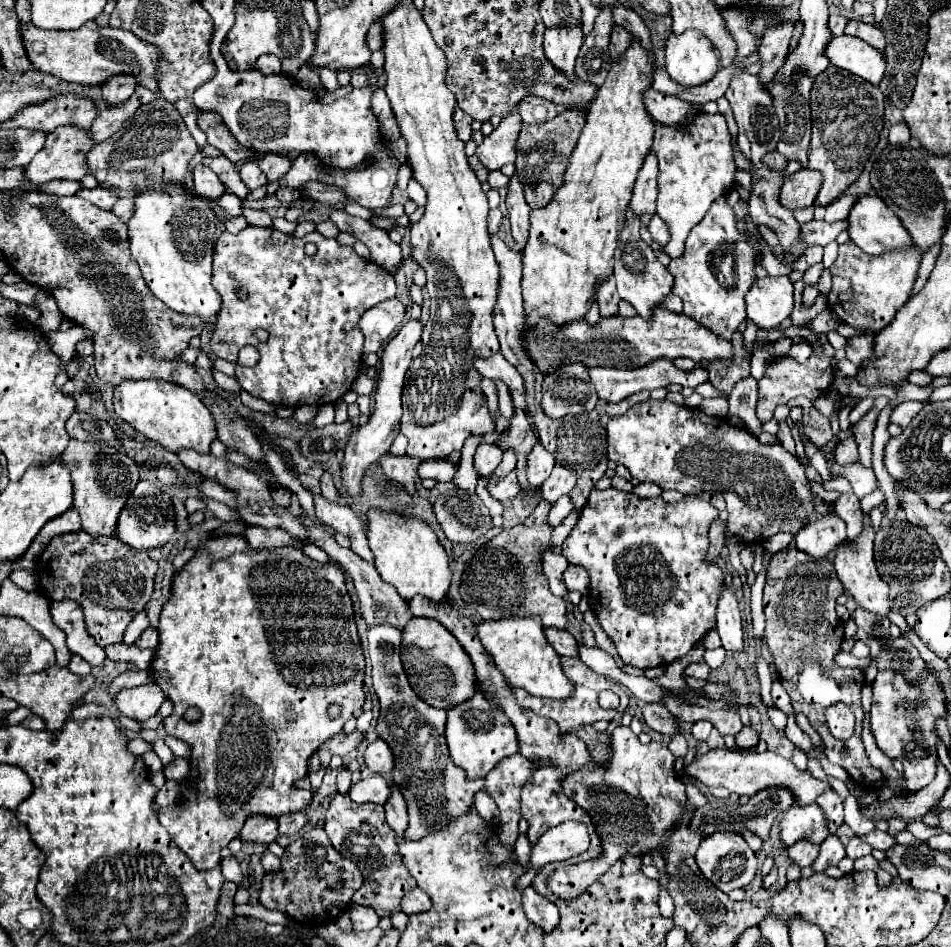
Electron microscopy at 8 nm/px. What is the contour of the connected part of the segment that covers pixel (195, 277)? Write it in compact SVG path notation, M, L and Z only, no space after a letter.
M172 185L164 191L142 191L136 199L134 217L128 221L128 237L132 257L138 261L142 269L142 277L148 287L160 301L164 301L170 309L186 315L198 315L202 321L212 323L220 313L220 295L212 287L212 251L214 251L214 229L216 217L208 203L196 197L194 191L182 191L178 185Z

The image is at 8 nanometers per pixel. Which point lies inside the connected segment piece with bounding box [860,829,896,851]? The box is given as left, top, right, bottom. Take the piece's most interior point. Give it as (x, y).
(878, 839)

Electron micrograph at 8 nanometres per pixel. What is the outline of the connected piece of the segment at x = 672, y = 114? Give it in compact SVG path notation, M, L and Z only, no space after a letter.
M650 87L644 91L644 107L656 121L662 121L666 125L676 125L684 119L684 115L690 111L692 105L678 97L658 93Z

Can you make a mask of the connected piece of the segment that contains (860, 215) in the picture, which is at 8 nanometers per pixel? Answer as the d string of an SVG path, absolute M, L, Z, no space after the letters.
M864 195L852 205L848 215L850 239L868 255L880 255L896 247L912 245L910 233L880 197Z

